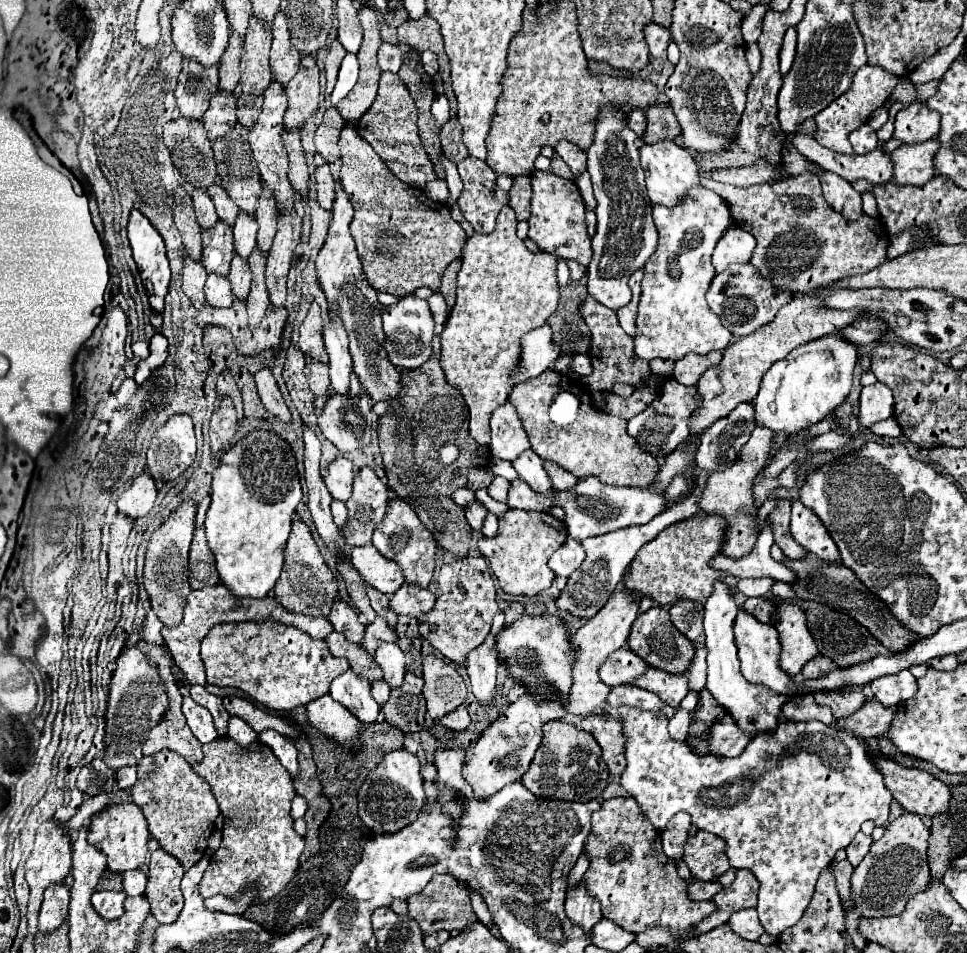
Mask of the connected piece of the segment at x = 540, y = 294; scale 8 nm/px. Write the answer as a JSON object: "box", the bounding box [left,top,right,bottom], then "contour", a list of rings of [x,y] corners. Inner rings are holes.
{"box":[440,204,560,444],"contour":[[[506,204],[498,214],[496,228],[490,234],[474,232],[466,238],[462,248],[462,268],[456,280],[456,304],[450,312],[444,332],[440,334],[440,366],[446,374],[446,382],[460,390],[470,410],[470,434],[478,444],[490,444],[490,416],[508,400],[512,390],[512,376],[518,368],[522,346],[520,340],[536,326],[544,326],[546,320],[556,312],[560,300],[560,286],[556,280],[558,256],[541,252],[530,252],[524,242],[516,236],[516,214]]]}

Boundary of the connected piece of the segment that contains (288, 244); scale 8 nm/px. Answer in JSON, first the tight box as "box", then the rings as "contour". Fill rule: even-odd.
{"box":[266,212,302,308],"contour":[[[296,212],[282,214],[278,218],[278,230],[266,264],[266,288],[268,288],[270,304],[274,308],[282,308],[286,302],[286,278],[288,278],[294,248],[300,242],[300,232],[302,228]]]}

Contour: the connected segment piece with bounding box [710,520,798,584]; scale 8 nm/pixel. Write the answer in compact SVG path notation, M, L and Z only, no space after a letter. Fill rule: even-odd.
M766 520L760 532L760 540L756 542L754 550L742 558L742 562L732 560L728 556L716 556L710 560L710 566L714 570L722 570L732 574L734 578L760 578L760 576L770 576L774 580L784 580L784 582L798 582L798 576L794 570L788 566L782 566L780 562L774 562L770 556L770 546L772 546L772 524Z

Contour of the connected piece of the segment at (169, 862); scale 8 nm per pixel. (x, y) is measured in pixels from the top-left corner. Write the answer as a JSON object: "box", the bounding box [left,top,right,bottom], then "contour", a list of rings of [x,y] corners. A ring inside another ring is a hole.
{"box":[146,850,184,924],"contour":[[[164,850],[152,852],[148,866],[148,886],[146,898],[150,902],[150,912],[160,924],[170,924],[178,918],[182,910],[180,880],[184,876],[182,864]]]}

